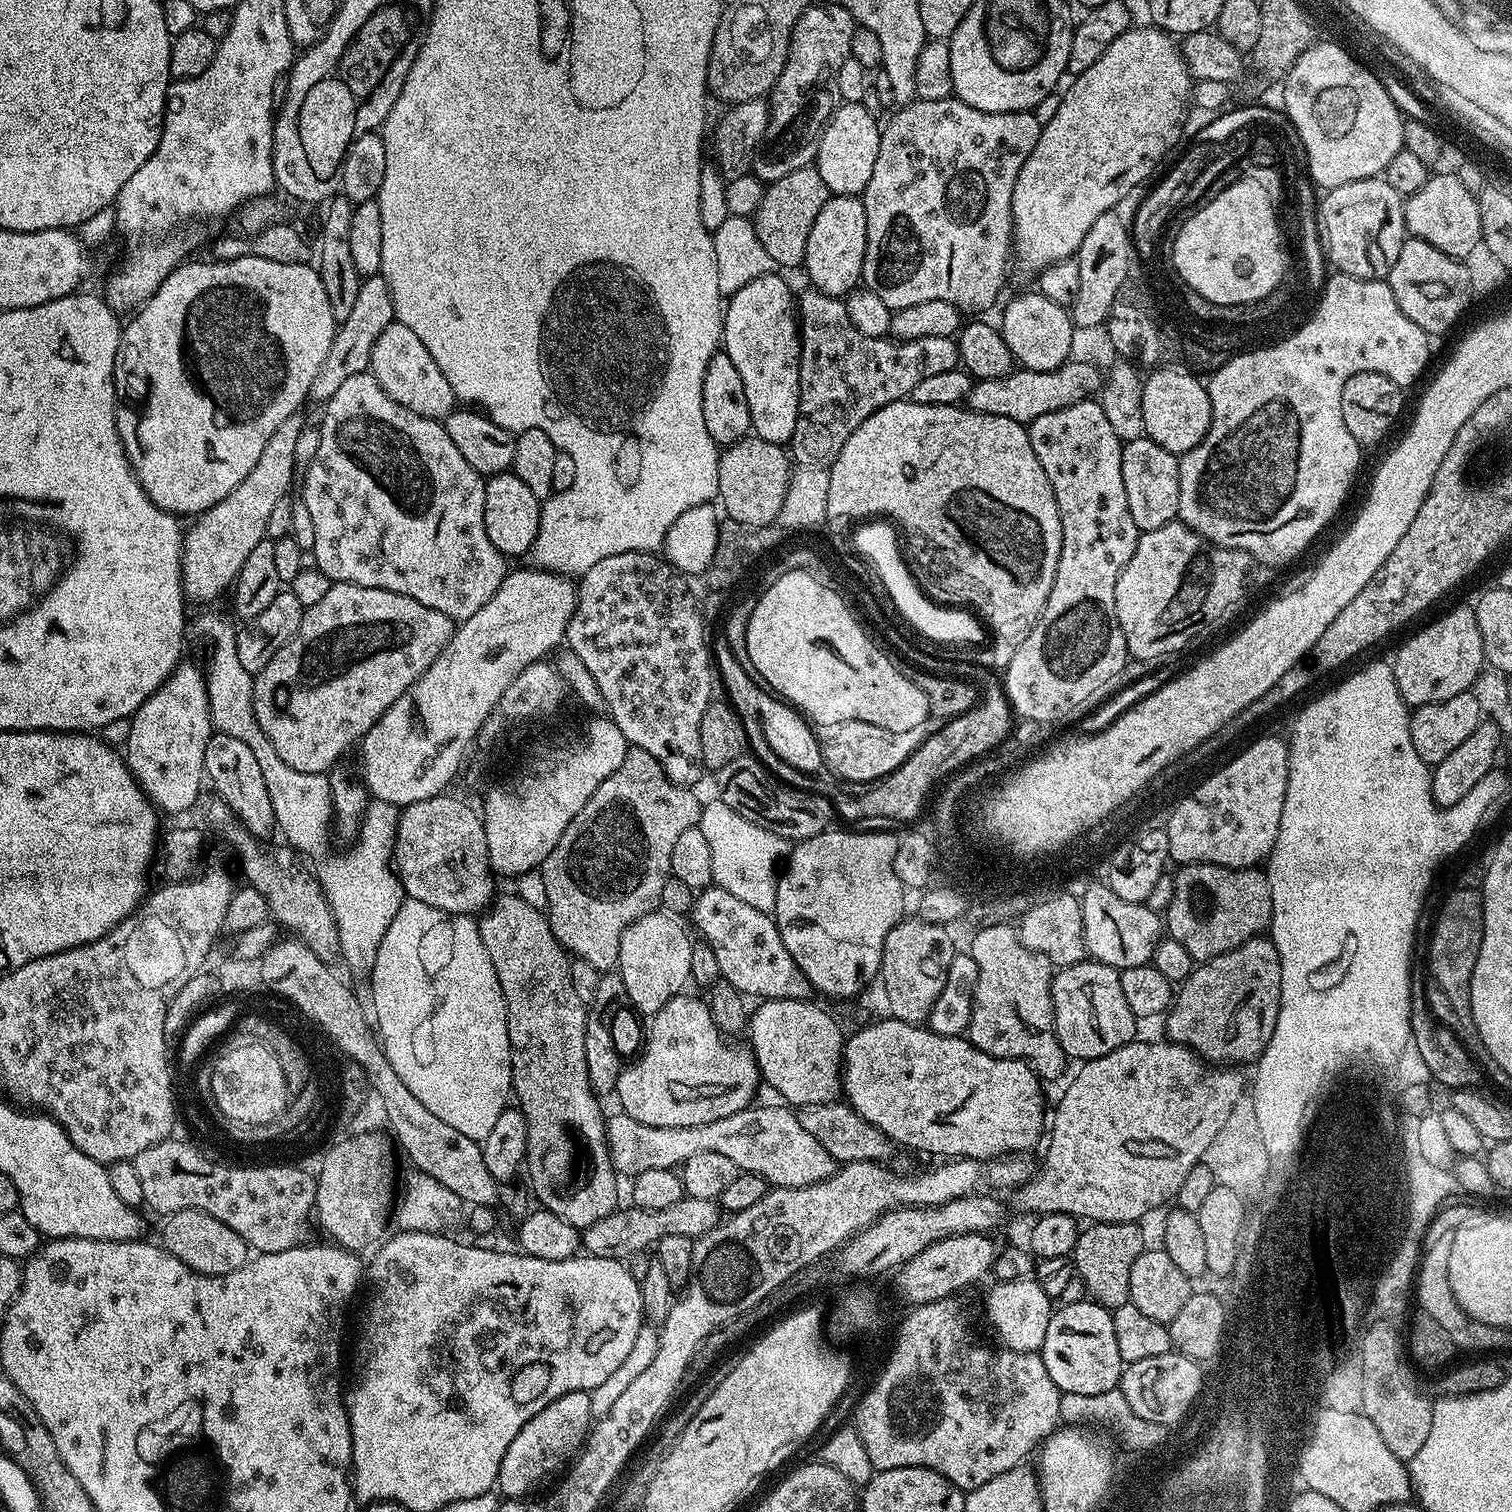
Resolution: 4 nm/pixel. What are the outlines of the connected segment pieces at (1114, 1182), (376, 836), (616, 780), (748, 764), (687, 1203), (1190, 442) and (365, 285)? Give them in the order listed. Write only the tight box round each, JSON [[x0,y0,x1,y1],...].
[[1011,1038,1246,1222],[196,612,406,978],[538,747,702,974],[715,754,834,842],[582,1195,722,1261],[1142,366,1212,454],[308,274,395,402]]

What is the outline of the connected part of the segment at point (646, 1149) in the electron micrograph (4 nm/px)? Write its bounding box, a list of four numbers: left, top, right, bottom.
[606,1103,838,1188]

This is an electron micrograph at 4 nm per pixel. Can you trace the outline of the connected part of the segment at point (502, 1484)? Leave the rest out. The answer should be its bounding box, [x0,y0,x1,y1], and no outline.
[499,1392,593,1498]

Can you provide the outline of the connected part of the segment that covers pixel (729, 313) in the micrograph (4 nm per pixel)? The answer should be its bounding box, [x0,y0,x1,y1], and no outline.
[722,274,800,446]

